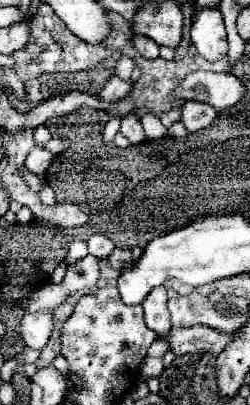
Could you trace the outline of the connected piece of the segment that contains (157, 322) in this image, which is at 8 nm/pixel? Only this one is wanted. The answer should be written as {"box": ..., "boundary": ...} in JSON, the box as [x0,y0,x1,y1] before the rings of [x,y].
{"box":[143,285,169,337],"boundary":[[[159,285],[157,289],[149,291],[149,297],[143,301],[145,309],[145,323],[153,329],[159,337],[169,331],[169,313],[167,313],[167,287]]]}

